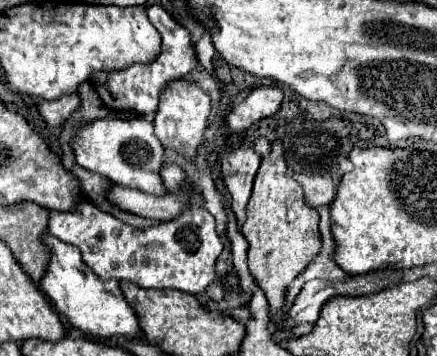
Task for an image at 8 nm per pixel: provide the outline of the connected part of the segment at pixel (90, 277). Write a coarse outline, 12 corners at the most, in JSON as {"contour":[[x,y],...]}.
{"contour":[[42,234],[50,250],[40,292],[94,340],[138,338],[116,280],[80,250]]}

